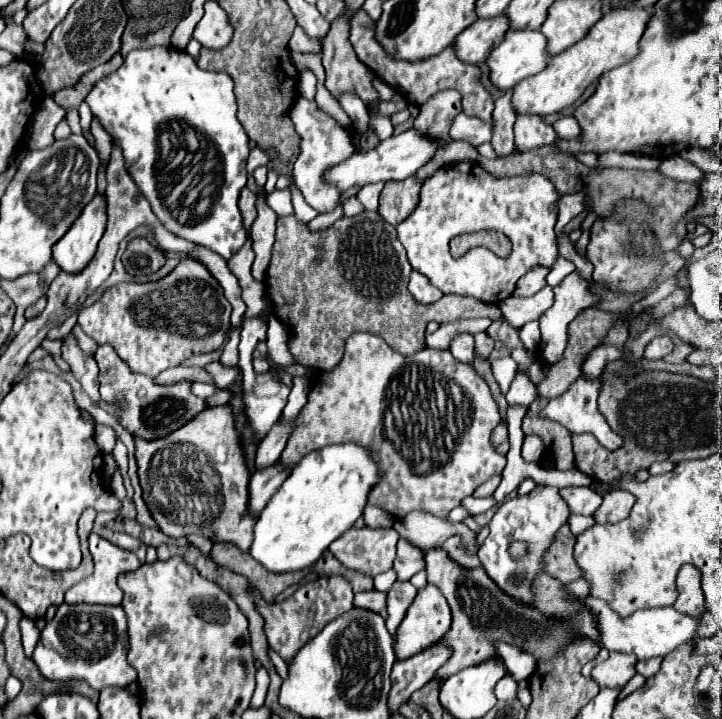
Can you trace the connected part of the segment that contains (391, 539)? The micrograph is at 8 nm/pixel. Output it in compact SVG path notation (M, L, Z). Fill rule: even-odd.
M349 529L343 533L329 551L353 571L359 571L367 577L375 577L377 573L389 571L395 559L395 543L399 533L395 529Z

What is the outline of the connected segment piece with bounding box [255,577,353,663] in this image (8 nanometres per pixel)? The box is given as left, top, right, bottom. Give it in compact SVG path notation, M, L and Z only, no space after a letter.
M317 577L315 581L309 581L301 585L289 599L283 603L265 605L259 591L257 593L257 609L261 611L265 619L265 635L269 641L269 647L283 657L285 663L291 661L293 655L297 655L297 649L311 641L329 621L337 619L341 613L347 613L353 607L353 589L347 579L343 577Z

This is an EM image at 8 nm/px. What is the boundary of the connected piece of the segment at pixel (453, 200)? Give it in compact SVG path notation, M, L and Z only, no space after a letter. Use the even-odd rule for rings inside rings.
M453 163L441 167L433 177L429 177L423 187L421 187L421 199L415 211L397 225L397 237L401 245L407 251L407 259L411 267L425 277L429 277L429 283L437 289L443 291L443 295L469 295L485 303L499 303L505 297L509 297L515 289L515 283L519 281L521 275L525 275L529 269L543 265L551 267L557 259L557 239L555 239L555 223L559 215L559 191L555 185L543 177L543 175L519 175L519 177L503 177L497 179L489 173L485 173L477 163ZM483 229L495 229L505 233L511 243L513 243L513 253L507 259L497 257L485 247L479 249L469 249L459 259L453 259L449 253L449 241L457 235L463 233L473 233L473 231L483 231Z

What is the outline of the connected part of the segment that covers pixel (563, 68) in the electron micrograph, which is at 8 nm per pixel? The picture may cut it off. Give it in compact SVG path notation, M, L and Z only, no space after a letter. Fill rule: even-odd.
M611 9L603 15L591 31L575 45L565 49L559 55L553 55L547 67L533 75L519 81L513 89L513 107L517 113L533 113L533 115L551 115L559 113L565 107L573 105L583 91L595 83L605 71L611 71L627 61L631 61L639 53L639 39L647 29L651 13L647 9Z

